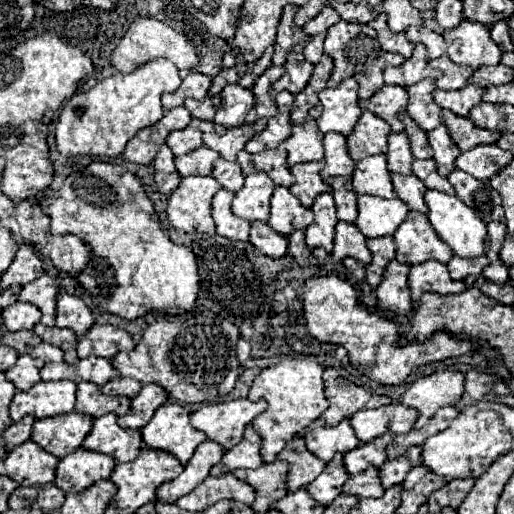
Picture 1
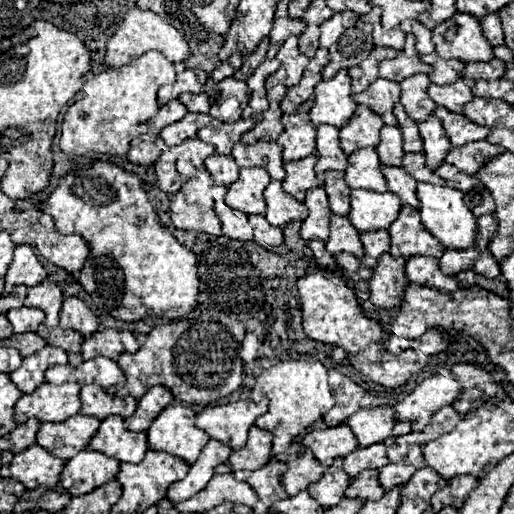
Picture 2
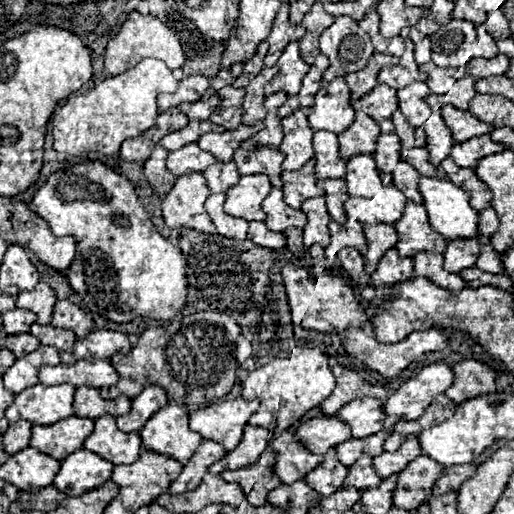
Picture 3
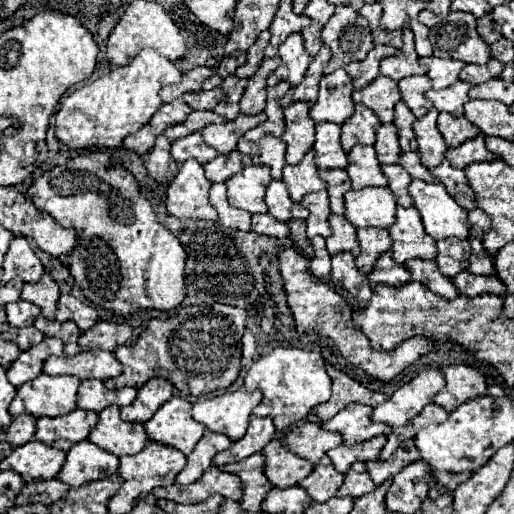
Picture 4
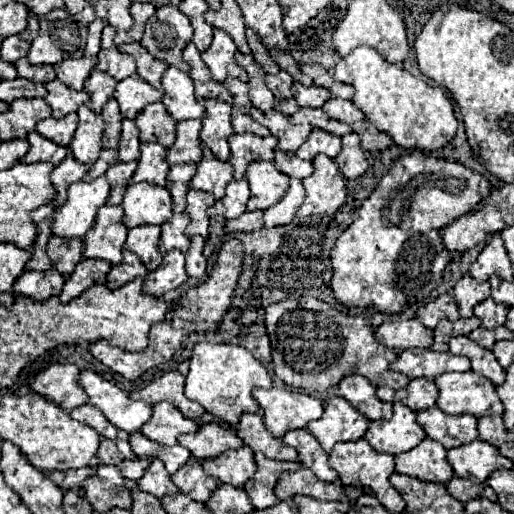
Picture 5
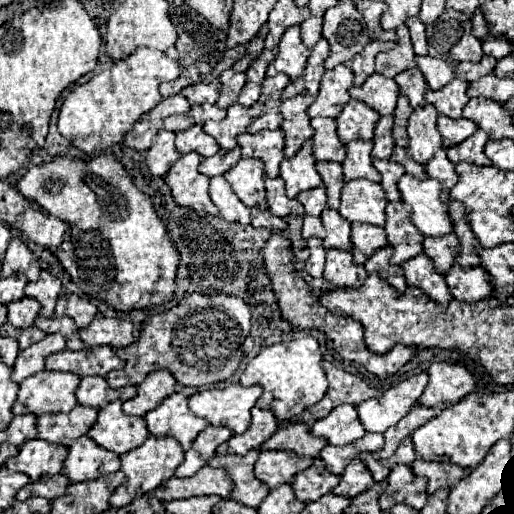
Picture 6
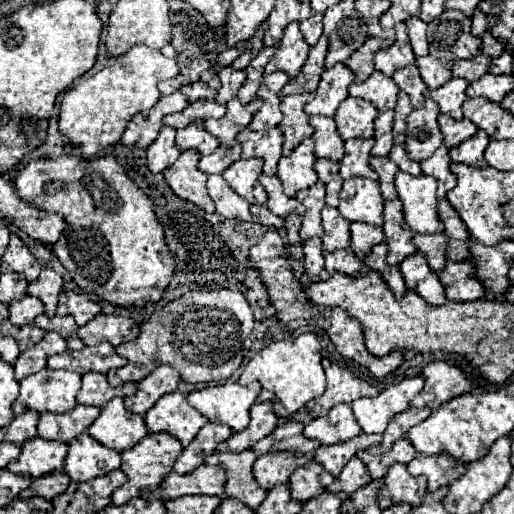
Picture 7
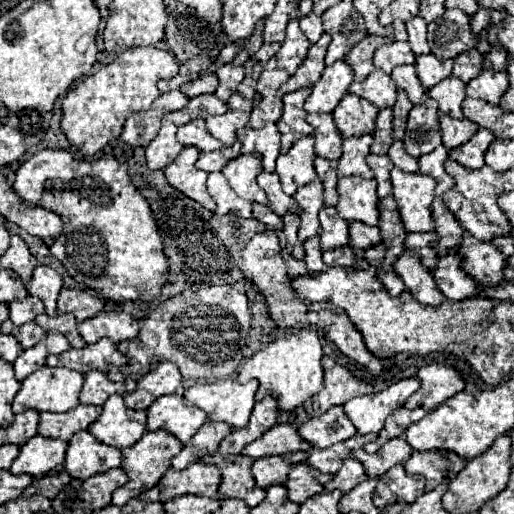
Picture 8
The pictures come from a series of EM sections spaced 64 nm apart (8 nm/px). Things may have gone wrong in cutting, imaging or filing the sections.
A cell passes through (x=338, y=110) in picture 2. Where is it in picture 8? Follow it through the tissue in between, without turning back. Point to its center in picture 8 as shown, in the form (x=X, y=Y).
(x=334, y=86)

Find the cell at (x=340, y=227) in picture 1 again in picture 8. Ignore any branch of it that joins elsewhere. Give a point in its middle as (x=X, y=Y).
(x=335, y=232)

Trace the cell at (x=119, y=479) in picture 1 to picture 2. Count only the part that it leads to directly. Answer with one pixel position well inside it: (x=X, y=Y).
(x=143, y=485)

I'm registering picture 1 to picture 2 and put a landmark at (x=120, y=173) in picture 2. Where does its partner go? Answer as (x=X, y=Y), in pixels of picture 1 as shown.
(x=116, y=169)

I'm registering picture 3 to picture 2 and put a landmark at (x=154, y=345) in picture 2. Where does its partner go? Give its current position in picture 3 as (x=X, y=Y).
(x=147, y=347)

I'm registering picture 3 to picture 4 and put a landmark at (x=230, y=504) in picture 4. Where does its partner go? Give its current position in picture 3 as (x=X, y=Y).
(x=227, y=510)

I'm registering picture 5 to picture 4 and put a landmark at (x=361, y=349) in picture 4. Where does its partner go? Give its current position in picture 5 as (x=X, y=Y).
(x=152, y=349)

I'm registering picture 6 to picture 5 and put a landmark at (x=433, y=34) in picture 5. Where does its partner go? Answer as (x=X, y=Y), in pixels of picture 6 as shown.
(x=80, y=34)

